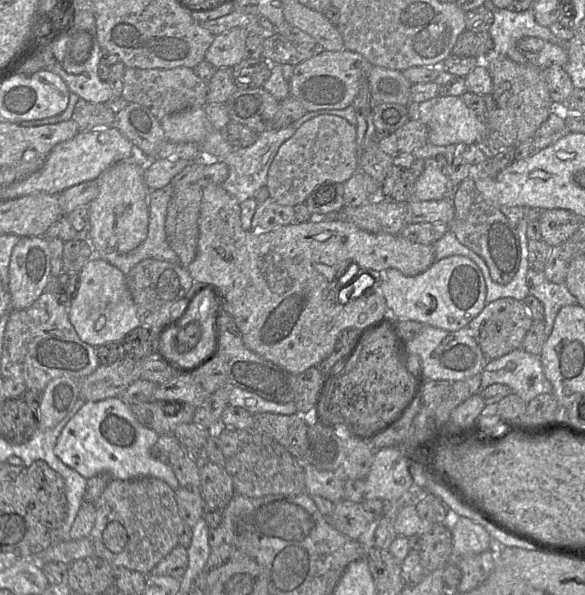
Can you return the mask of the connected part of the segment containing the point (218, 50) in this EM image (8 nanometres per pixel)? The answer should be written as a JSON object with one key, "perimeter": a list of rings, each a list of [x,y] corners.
{"perimeter":[[[232,28],[214,36],[205,53],[205,60],[216,69],[233,68],[244,59],[245,42],[248,32],[242,28]]]}

